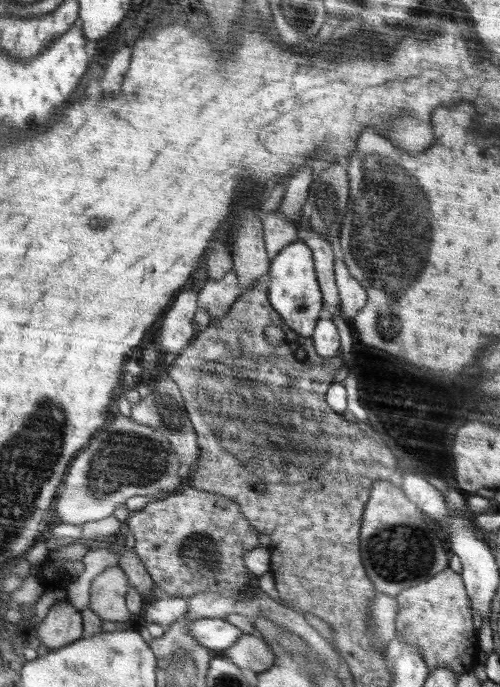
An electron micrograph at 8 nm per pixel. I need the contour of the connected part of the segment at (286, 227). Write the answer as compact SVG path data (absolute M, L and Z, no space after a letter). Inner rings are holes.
M280 212L266 214L263 218L263 239L269 259L272 260L285 246L299 240L298 230Z

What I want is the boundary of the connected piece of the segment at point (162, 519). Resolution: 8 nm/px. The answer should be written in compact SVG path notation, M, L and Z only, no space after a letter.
M183 485L182 489L162 500L152 501L139 511L132 512L124 521L134 534L133 550L151 576L160 595L188 599L199 592L214 592L220 596L243 599L251 592L254 576L245 566L243 556L259 546L259 532L241 513L236 501L216 494Z

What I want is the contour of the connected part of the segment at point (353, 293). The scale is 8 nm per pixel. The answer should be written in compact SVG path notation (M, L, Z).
M336 246L336 264L334 264L335 283L338 289L340 304L339 312L344 318L354 318L366 304L366 289L350 274L346 264L342 262L342 252Z

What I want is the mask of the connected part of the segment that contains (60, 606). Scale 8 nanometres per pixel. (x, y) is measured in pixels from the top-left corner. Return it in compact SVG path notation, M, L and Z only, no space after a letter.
M68 600L57 601L38 625L36 638L52 650L81 639L82 630L81 611Z

